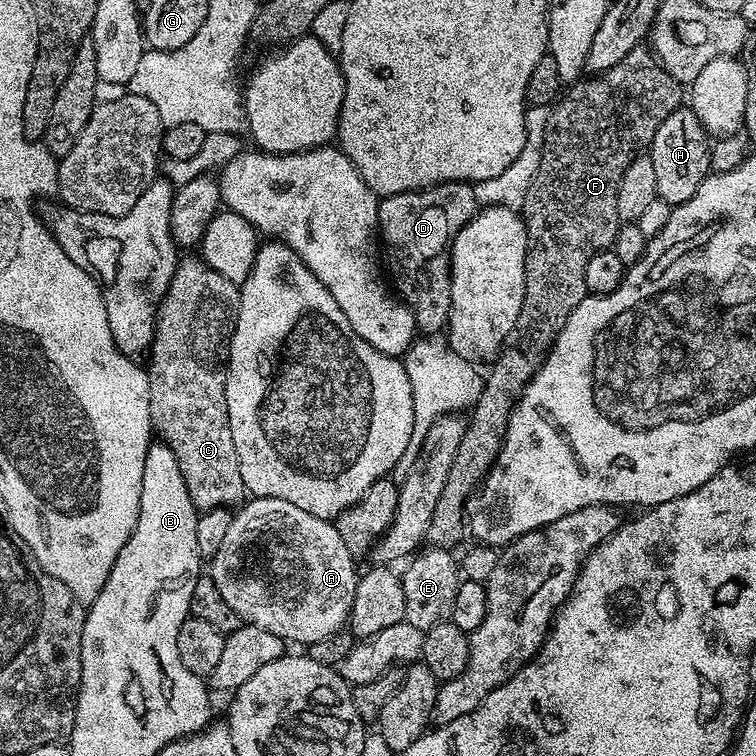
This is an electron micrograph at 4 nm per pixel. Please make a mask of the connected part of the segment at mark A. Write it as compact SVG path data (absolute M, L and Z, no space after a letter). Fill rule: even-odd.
M258 496L241 503L218 554L210 557L210 564L214 586L218 586L218 594L226 598L230 610L237 612L243 623L270 630L270 634L278 634L285 642L293 640L307 646L337 635L348 623L358 579L357 561L346 550L346 542L342 542L333 521L306 514L306 510L282 502L282 498Z

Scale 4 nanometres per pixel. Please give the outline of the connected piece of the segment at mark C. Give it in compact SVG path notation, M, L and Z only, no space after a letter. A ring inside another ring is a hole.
M181 259L177 263L170 286L158 305L157 330L152 336L151 355L146 363L148 409L155 435L178 460L190 502L194 502L200 512L208 512L211 508L231 509L246 496L226 410L228 341L236 327L234 297L238 284L235 280L224 280L217 292L200 292L195 300L192 295L199 290L199 282L184 280L191 268L188 260ZM168 312L176 320L188 320L188 324L164 328L168 324ZM208 315L212 315L212 324L204 320Z

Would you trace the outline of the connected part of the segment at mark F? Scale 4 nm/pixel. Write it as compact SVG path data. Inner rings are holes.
M641 46L630 50L630 54L626 54L624 58L616 66L610 66L605 72L599 74L589 75L587 78L581 79L579 82L573 83L572 88L563 93L551 105L548 113L548 121L545 126L545 138L541 142L541 160L536 177L530 182L530 190L524 199L524 207L522 209L522 219L524 222L524 229L528 235L528 253L526 254L526 262L524 263L524 297L522 298L522 310L518 314L518 322L514 322L514 330L510 330L510 334L506 338L506 342L500 347L500 354L495 360L491 361L490 367L492 368L483 377L483 388L480 397L477 398L476 403L470 409L470 415L467 417L467 426L465 434L462 436L462 442L458 446L458 452L454 455L454 466L450 466L450 475L446 477L446 486L442 489L442 495L438 498L438 506L434 506L434 514L430 517L430 526L426 540L429 545L437 548L447 548L449 550L455 549L455 544L463 538L464 532L466 536L466 513L468 510L468 499L474 495L479 489L480 483L483 482L484 477L487 476L488 471L492 468L492 464L498 458L500 447L504 441L506 434L506 426L510 414L514 410L514 406L520 403L520 395L524 392L524 387L534 378L534 374L544 365L544 359L547 358L548 352L554 346L554 342L558 338L558 334L562 330L562 326L566 322L566 318L574 310L574 306L578 306L578 302L582 302L584 297L589 295L588 287L586 286L586 262L590 262L590 258L596 252L602 252L611 249L614 238L618 234L621 226L620 215L618 214L618 182L622 182L622 174L626 174L626 166L630 166L630 162L635 156L641 155L651 145L654 134L658 130L658 126L662 122L666 122L666 118L672 113L675 108L681 107L682 100L680 100L680 92L682 92L681 85L676 83L676 80L665 68L661 68L655 55L647 47Z

